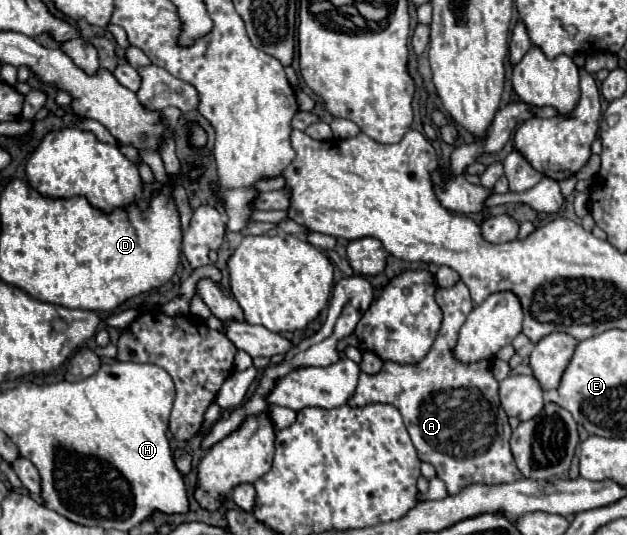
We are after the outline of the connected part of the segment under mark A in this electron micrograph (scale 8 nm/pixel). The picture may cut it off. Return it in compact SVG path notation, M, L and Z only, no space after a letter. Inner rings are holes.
M463 282L455 284L453 288L439 288L435 292L435 302L443 310L443 322L429 354L421 362L411 364L411 366L385 360L381 372L377 374L361 372L357 390L349 398L349 406L365 406L373 402L383 402L383 404L393 404L395 408L399 408L405 420L407 432L413 440L413 446L419 454L419 460L435 466L437 478L445 482L447 492L451 496L469 484L497 484L497 482L521 480L523 474L517 470L511 456L509 441L512 428L505 410L499 406L499 396L497 396L499 382L491 374L491 360L479 360L479 362L467 364L467 362L457 360L453 354L459 330L463 326L463 318L467 318L469 312L473 310L473 300L469 296L469 290Z

